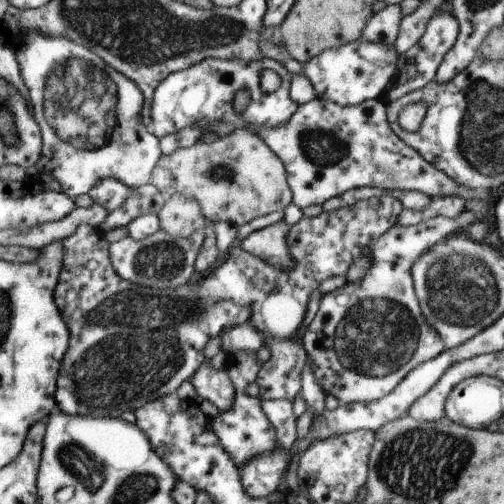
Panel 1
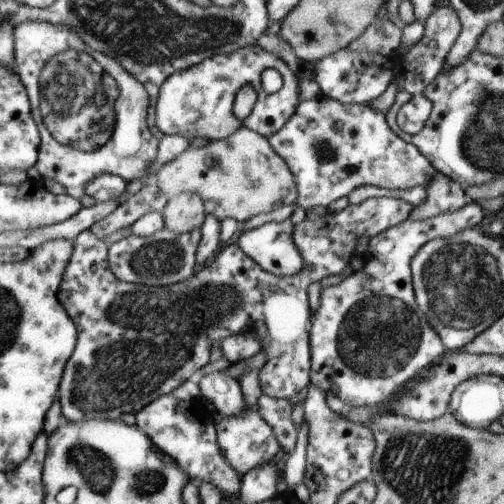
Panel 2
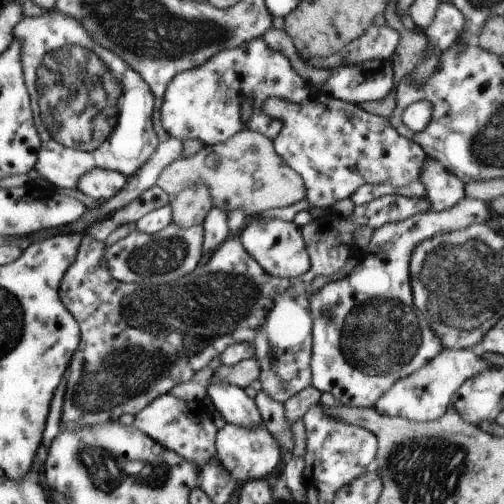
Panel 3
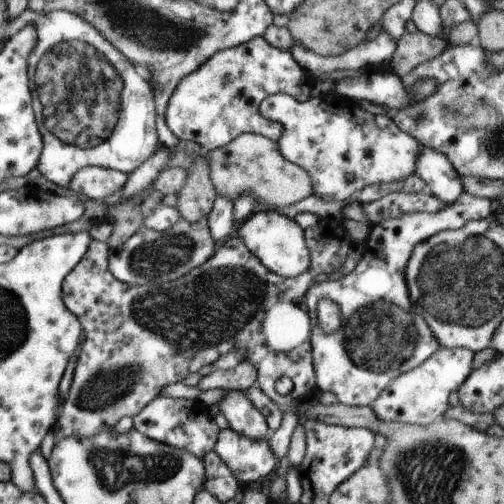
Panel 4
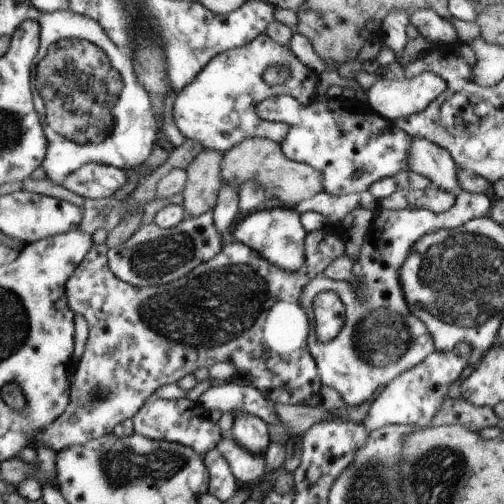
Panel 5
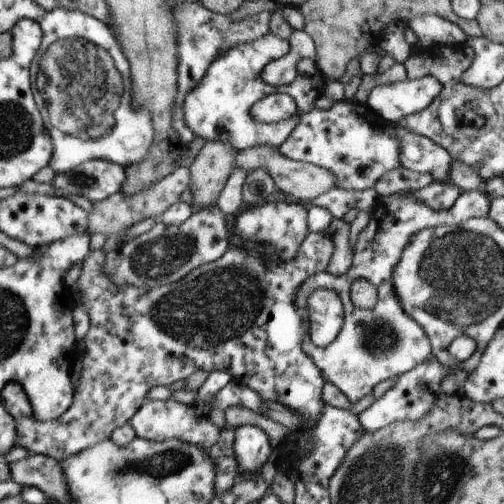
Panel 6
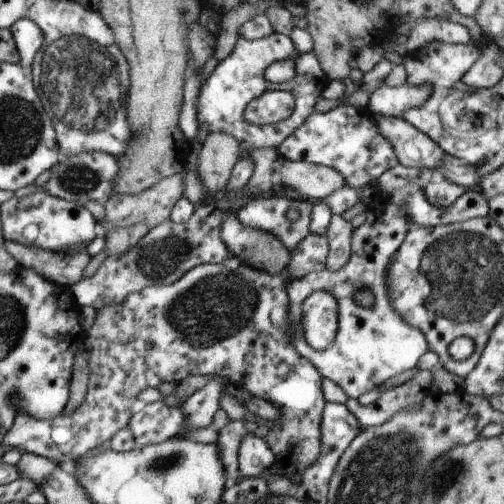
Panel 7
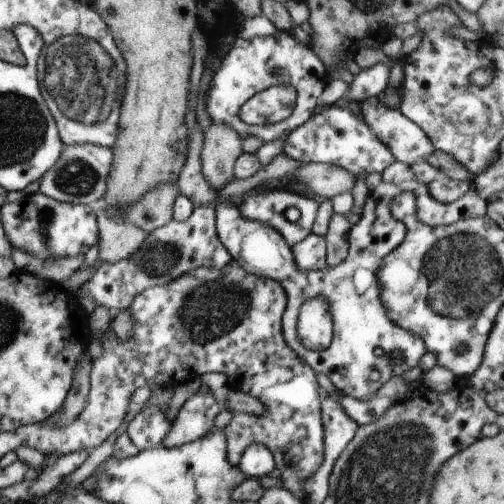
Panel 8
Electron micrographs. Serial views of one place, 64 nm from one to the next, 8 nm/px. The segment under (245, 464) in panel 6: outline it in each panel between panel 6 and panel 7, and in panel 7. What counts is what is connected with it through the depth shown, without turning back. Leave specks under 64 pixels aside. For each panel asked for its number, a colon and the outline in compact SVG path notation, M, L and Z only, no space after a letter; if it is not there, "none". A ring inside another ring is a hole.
7: M247 436L241 440L237 460L239 460L239 476L243 478L257 478L263 476L267 470L275 468L275 456L269 450L267 442L255 436Z

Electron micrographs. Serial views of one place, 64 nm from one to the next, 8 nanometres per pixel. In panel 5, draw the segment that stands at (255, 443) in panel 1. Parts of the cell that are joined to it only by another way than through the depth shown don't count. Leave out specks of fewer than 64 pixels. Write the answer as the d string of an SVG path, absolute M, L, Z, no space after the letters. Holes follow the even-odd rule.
M223 436L221 442L215 446L219 448L219 452L223 454L223 458L227 458L227 464L231 468L231 474L235 476L237 484L251 484L257 478L261 478L265 462L263 456L253 456L247 450L243 450L241 446L235 444L235 440L231 436Z

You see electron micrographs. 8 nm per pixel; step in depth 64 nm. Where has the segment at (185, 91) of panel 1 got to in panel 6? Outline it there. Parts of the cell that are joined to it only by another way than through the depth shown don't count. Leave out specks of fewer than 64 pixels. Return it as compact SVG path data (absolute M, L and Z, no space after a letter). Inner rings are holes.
M267 34L255 42L237 44L229 48L219 60L211 62L205 76L197 84L197 88L193 88L187 94L187 98L181 102L185 112L185 122L189 130L193 130L195 138L203 138L205 142L229 142L229 146L233 146L237 152L247 148L257 148L257 146L279 148L295 130L299 116L277 124L261 124L251 118L249 114L251 106L263 96L279 92L279 94L289 94L297 102L297 114L307 114L313 110L313 102L319 96L323 96L323 90L327 86L325 74L317 68L317 62L309 58L303 58L297 62L297 76L291 84L279 86L279 88L265 84L259 78L263 66L269 64L271 60L285 56L289 50L291 50L289 40L279 38L275 34Z

